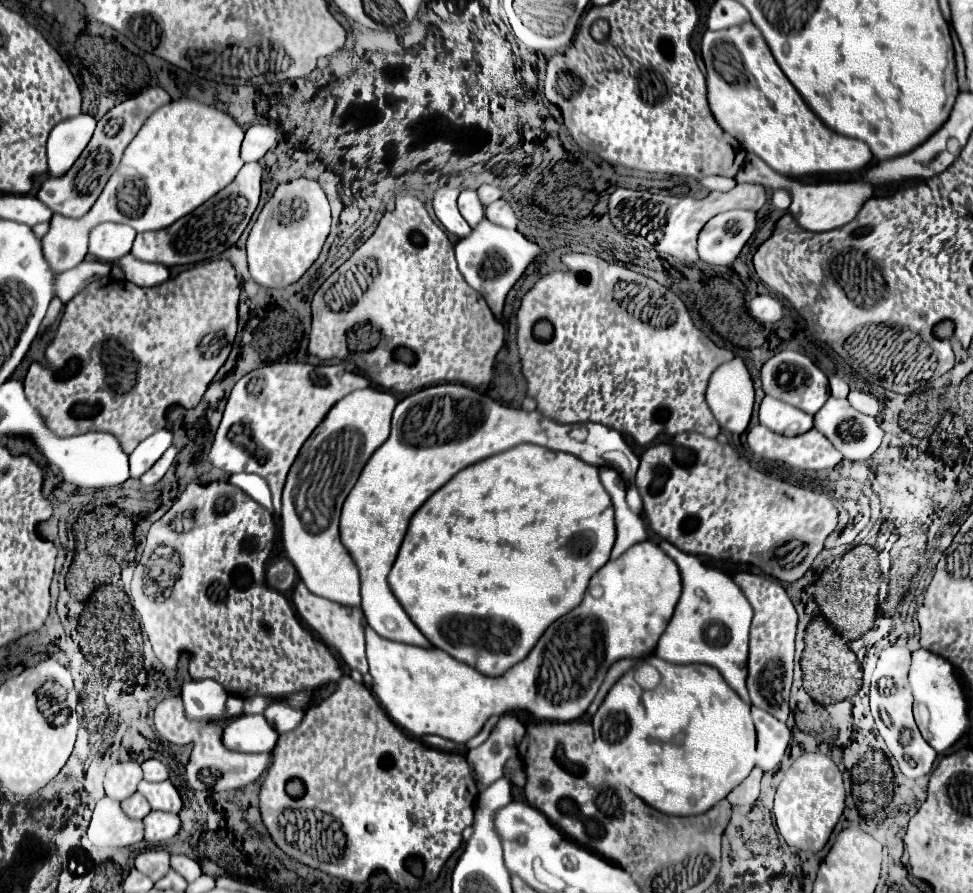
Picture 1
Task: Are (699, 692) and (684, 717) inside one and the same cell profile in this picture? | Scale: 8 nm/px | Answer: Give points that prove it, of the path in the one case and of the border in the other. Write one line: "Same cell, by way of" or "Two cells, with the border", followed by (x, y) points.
Same cell, by way of (685, 687)

